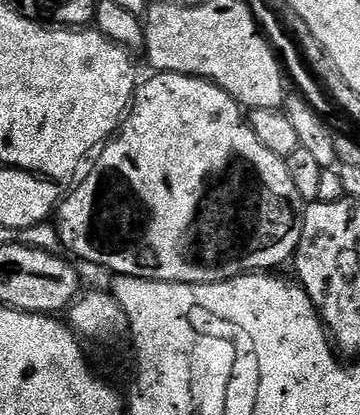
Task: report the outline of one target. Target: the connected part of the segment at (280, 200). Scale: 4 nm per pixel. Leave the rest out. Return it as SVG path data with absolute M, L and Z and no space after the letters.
M169 71L152 73L149 76L145 83L143 80L137 86L132 97L132 106L129 107L122 126L113 138L103 144L102 150L95 156L96 164L89 169L88 176L85 179L83 176L73 186L55 212L54 226L60 234L63 250L73 251L78 258L105 267L112 275L122 275L130 279L153 279L156 283L221 283L239 275L268 273L276 269L272 267L282 266L287 259L289 262L300 244L306 204L298 189L294 189L294 180L290 177L287 162L270 149L266 149L262 141L258 141L240 104L234 97L230 97L230 93L226 93L210 80Z

